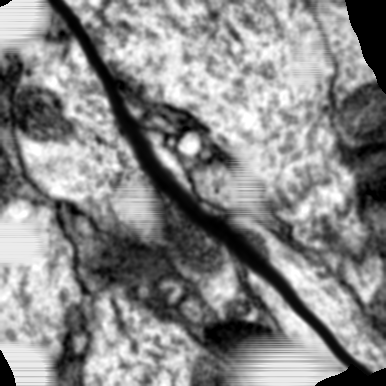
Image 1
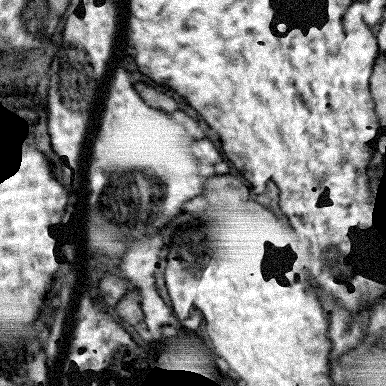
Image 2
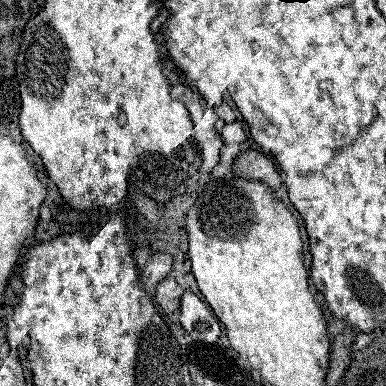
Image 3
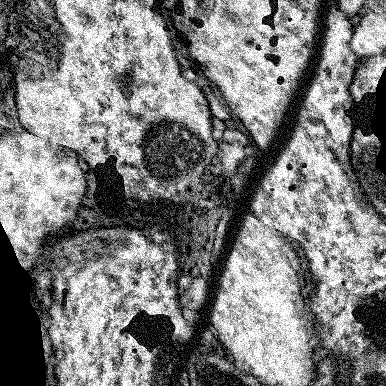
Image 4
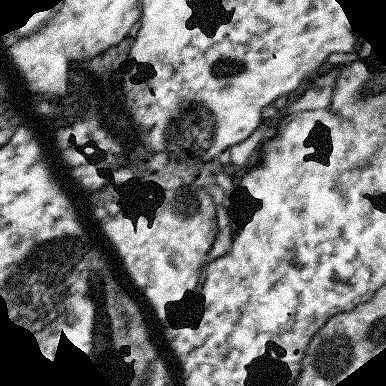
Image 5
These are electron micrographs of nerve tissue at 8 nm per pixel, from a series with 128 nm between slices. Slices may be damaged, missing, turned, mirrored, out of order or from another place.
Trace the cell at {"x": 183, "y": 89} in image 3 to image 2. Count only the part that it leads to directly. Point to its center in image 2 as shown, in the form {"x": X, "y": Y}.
{"x": 156, "y": 99}

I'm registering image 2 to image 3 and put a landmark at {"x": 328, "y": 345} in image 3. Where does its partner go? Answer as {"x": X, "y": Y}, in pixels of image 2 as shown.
{"x": 320, "y": 349}

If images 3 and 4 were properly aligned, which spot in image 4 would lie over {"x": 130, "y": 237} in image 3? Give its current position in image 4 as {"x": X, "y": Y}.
{"x": 167, "y": 263}

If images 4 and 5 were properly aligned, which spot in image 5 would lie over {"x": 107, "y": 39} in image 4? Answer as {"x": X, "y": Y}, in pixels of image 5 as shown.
{"x": 251, "y": 39}

